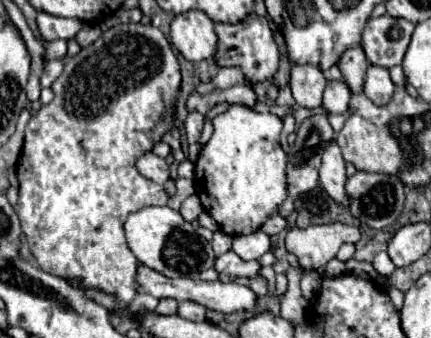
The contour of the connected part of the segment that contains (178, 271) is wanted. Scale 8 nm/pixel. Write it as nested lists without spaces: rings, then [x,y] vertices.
[[[146,207],[132,213],[126,219],[124,229],[128,247],[136,259],[166,277],[190,277],[192,271],[210,269],[216,259],[212,245],[208,245],[208,241],[196,233],[192,223],[184,221],[182,215],[170,207]]]

